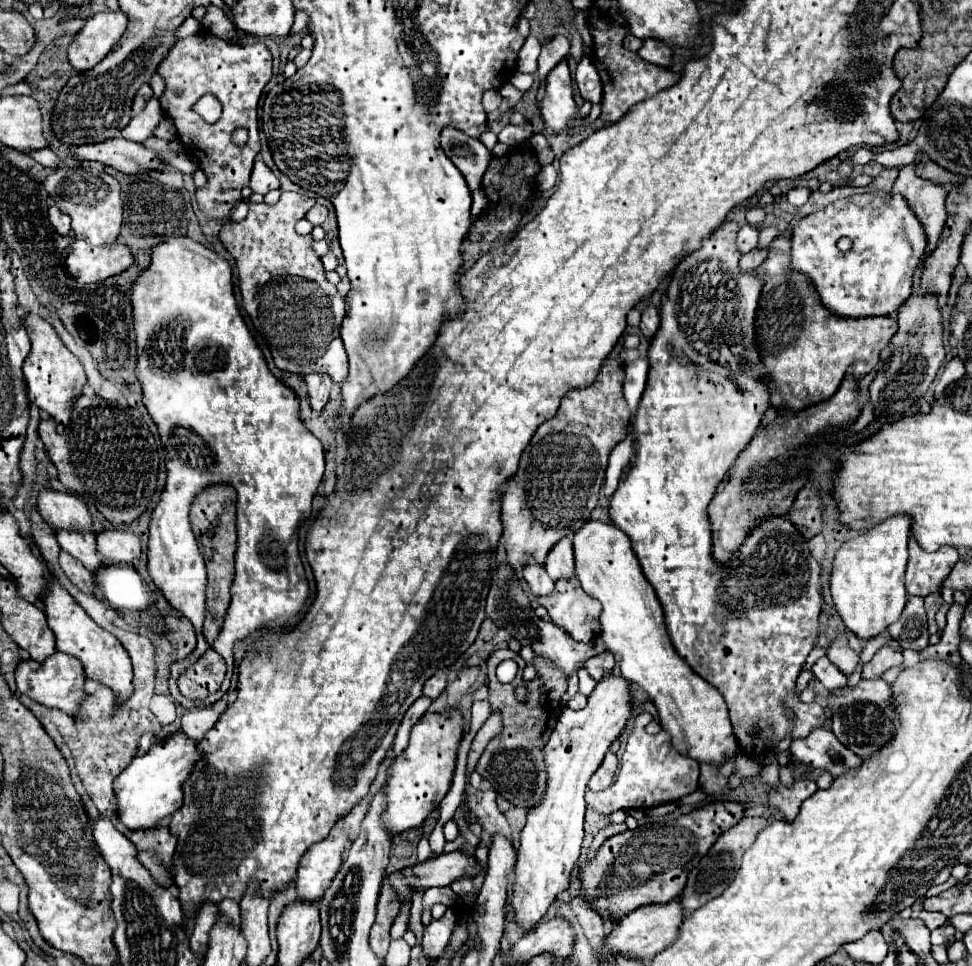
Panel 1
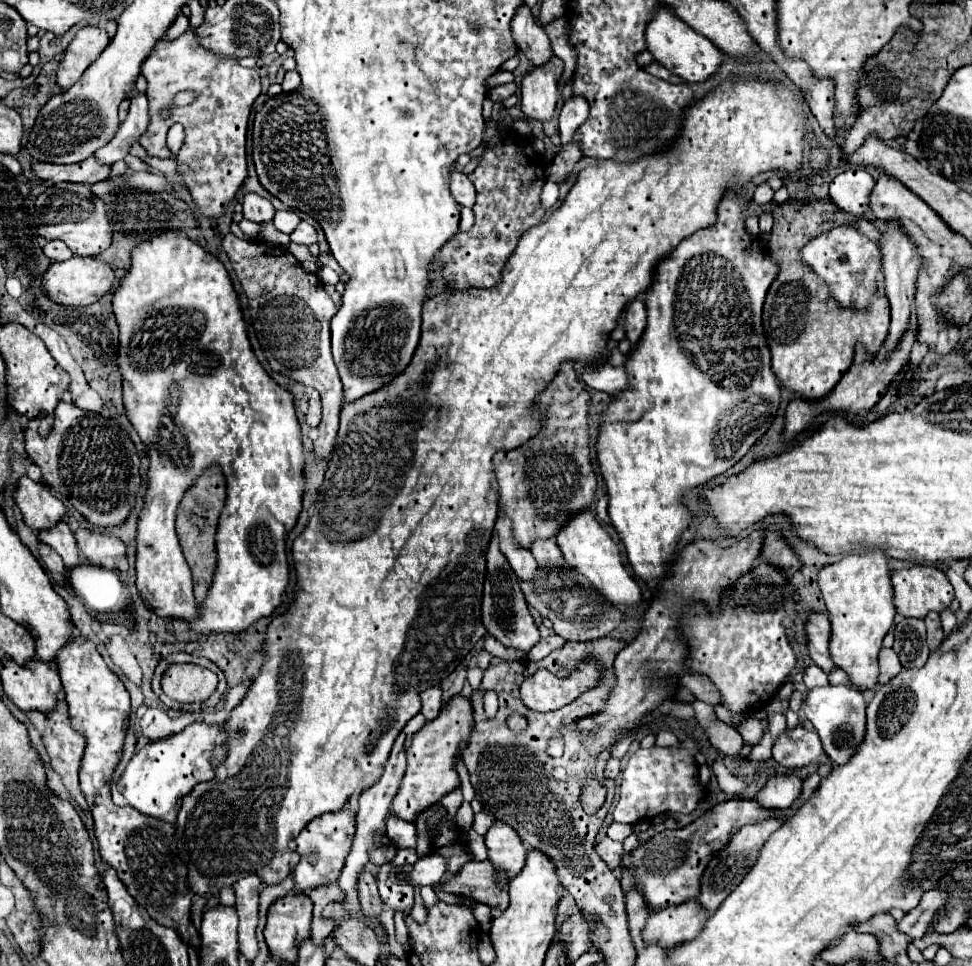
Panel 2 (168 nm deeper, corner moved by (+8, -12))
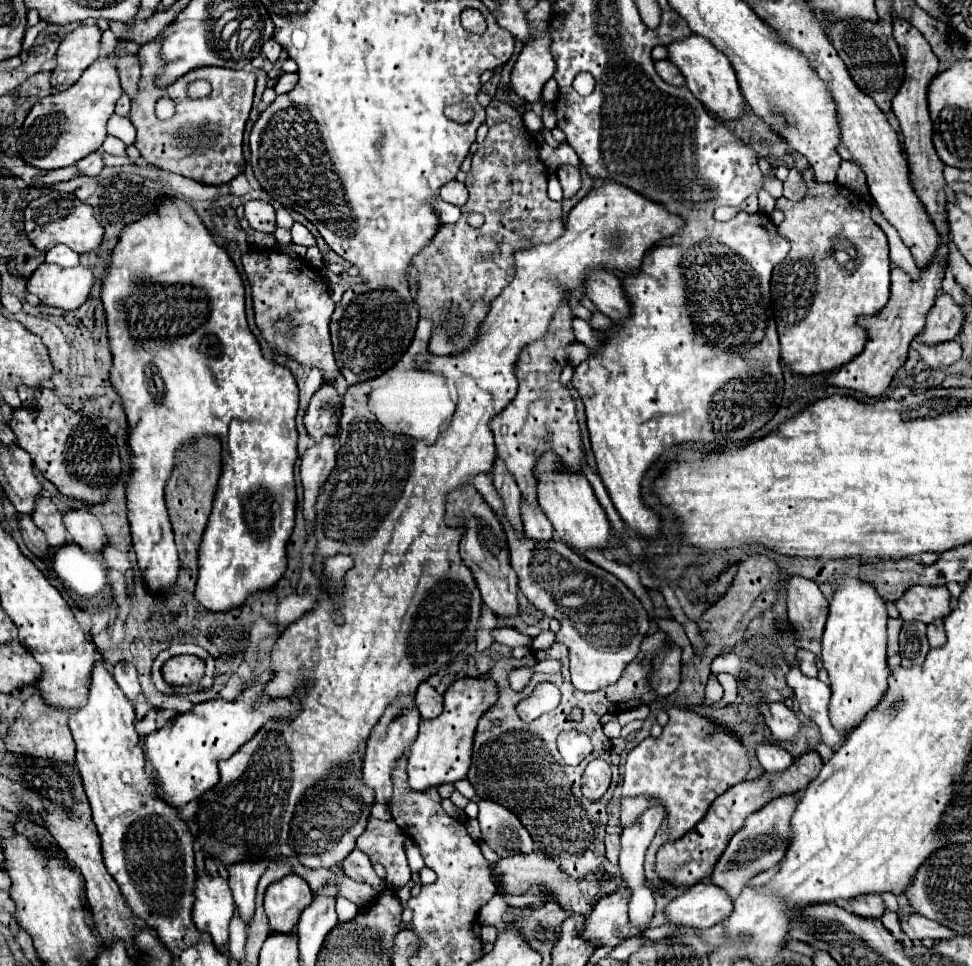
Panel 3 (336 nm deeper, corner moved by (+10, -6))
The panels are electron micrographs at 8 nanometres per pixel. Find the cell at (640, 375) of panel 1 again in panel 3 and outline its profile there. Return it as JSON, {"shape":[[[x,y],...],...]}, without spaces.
{"shape":[[[573,341],[573,345],[569,345],[569,361],[571,361],[573,365],[579,365],[579,363],[587,361],[589,357],[591,357],[591,351],[589,351],[583,343]]]}

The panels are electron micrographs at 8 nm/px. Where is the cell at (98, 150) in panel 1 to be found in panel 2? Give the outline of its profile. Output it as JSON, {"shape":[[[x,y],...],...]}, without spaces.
{"shape":[[[91,155],[83,163],[73,163],[73,165],[51,165],[51,163],[33,163],[33,171],[39,179],[59,183],[59,181],[71,181],[71,183],[99,183],[109,177],[111,167],[97,163],[97,159]]]}

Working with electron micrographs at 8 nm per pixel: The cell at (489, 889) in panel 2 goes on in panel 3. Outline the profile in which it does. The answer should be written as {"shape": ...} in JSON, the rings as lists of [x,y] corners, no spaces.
{"shape":[[[527,853],[527,855],[507,857],[507,859],[501,859],[497,865],[493,865],[493,869],[499,875],[499,887],[503,889],[505,901],[511,907],[539,905],[541,901],[537,901],[537,899],[541,899],[539,895],[543,895],[543,891],[547,889],[549,893],[555,895],[555,899],[559,901],[559,905],[563,909],[569,909],[571,913],[589,915],[589,909],[593,909],[593,905],[601,897],[605,897],[609,893],[615,893],[619,889],[619,881],[611,879],[611,875],[607,871],[597,873],[597,879],[591,873],[589,877],[583,877],[579,881],[579,879],[573,879],[567,873],[563,873],[561,865],[557,865],[557,861],[553,861],[551,857],[545,857],[543,853]]]}

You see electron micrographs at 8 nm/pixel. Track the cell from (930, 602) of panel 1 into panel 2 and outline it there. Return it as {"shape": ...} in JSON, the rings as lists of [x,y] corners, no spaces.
{"shape":[[[931,611],[927,613],[927,617],[923,619],[925,625],[927,625],[927,645],[931,651],[935,651],[941,641],[943,641],[943,631],[941,631],[941,621],[939,621],[939,613]]]}

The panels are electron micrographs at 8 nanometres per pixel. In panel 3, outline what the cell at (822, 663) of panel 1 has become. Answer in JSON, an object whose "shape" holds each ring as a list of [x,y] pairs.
{"shape":[[[799,649],[799,651],[797,651],[797,663],[799,663],[799,669],[803,671],[803,675],[807,675],[807,677],[817,677],[815,655],[813,655],[811,651]]]}

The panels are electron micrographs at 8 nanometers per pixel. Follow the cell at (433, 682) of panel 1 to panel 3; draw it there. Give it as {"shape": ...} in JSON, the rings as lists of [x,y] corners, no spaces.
{"shape":[[[421,683],[415,693],[415,705],[423,719],[435,719],[443,713],[443,695],[439,695],[431,685]]]}

